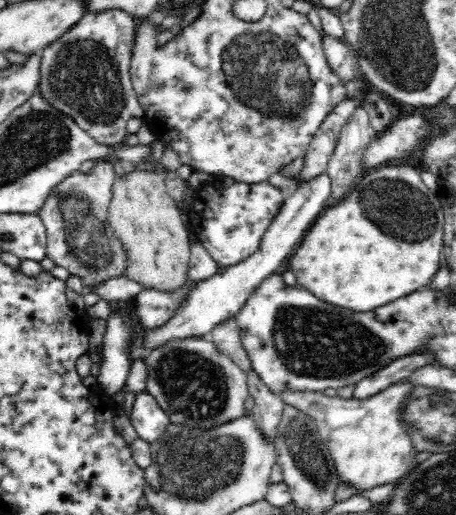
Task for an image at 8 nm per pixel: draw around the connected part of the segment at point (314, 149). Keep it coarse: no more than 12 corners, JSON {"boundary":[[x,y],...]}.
{"boundary":[[346,96],[331,108],[304,154],[301,181],[327,171],[342,128],[357,108]]}

